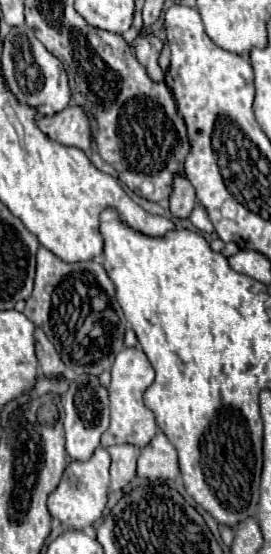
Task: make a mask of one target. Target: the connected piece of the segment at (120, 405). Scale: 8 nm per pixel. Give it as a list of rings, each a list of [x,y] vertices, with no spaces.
[[[124,347],[116,355],[110,373],[112,373],[112,381],[110,381],[110,389],[108,389],[108,393],[110,393],[110,427],[102,435],[102,445],[110,447],[110,445],[130,441],[132,445],[142,447],[156,433],[154,413],[144,405],[144,397],[142,397],[144,391],[148,389],[148,385],[154,381],[154,369],[152,369],[146,353],[140,347]]]

